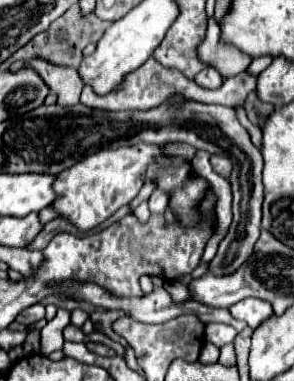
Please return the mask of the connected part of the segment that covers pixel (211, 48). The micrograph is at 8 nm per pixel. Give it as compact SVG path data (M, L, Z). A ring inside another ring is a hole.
M214 17L208 20L207 39L197 49L201 61L213 65L223 77L233 77L249 67L253 61L245 53L239 53L239 49L231 49L231 45L223 45L221 29L215 23Z

